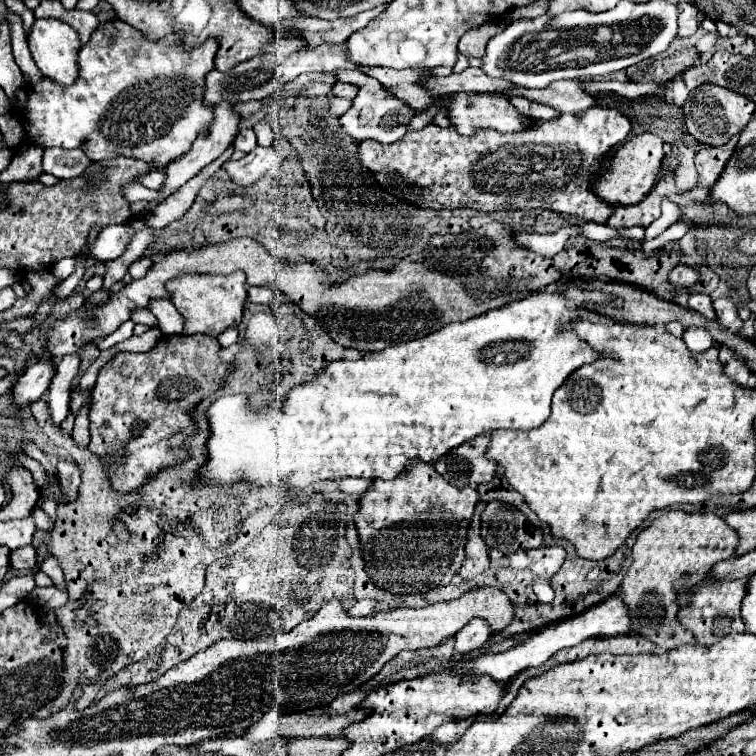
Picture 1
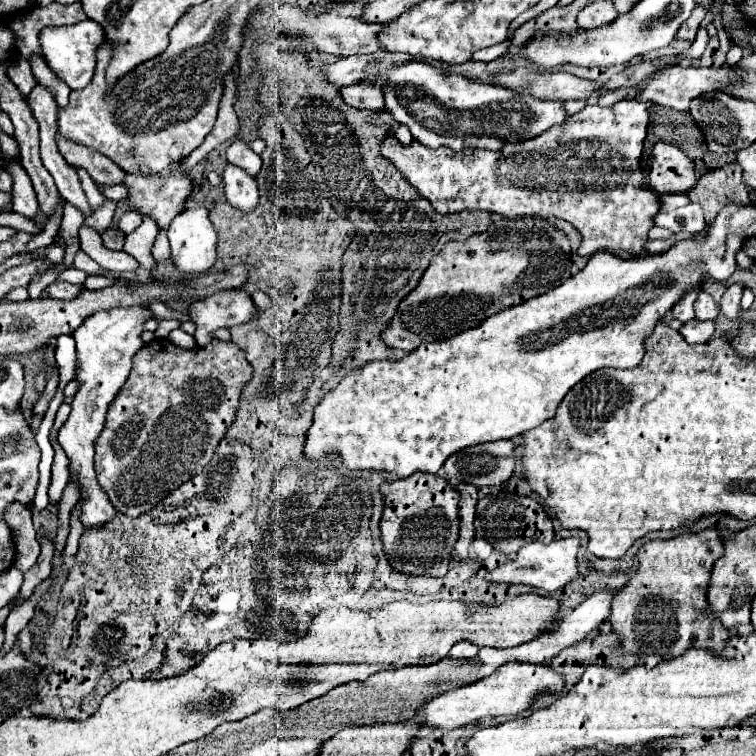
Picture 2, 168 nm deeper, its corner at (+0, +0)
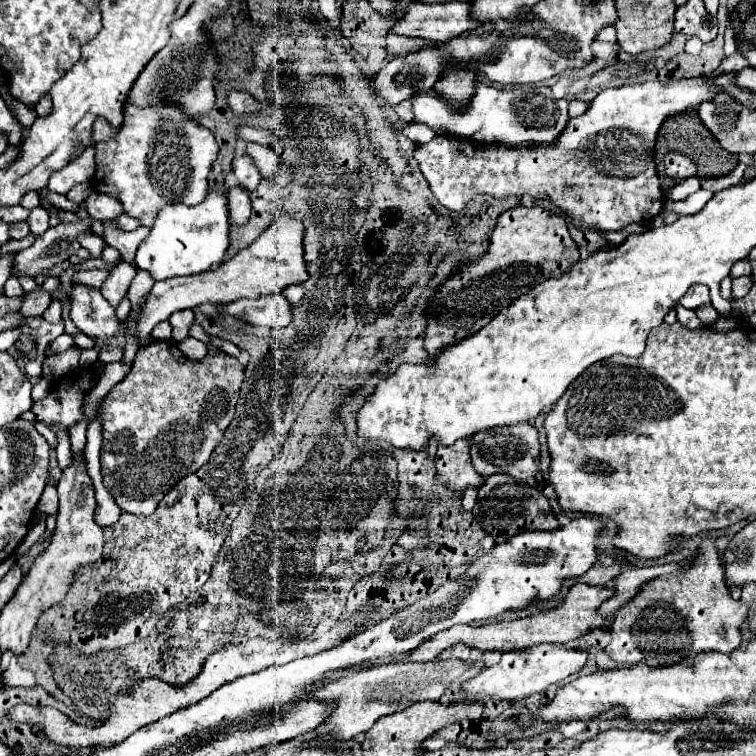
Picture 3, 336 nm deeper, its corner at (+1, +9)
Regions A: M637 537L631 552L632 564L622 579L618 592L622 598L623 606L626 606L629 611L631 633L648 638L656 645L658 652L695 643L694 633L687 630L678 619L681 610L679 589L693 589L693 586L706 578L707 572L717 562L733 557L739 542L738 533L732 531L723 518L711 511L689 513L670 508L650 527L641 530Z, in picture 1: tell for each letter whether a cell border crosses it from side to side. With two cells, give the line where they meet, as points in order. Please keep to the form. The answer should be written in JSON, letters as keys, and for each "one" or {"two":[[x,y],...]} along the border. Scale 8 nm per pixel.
{"A":"one"}

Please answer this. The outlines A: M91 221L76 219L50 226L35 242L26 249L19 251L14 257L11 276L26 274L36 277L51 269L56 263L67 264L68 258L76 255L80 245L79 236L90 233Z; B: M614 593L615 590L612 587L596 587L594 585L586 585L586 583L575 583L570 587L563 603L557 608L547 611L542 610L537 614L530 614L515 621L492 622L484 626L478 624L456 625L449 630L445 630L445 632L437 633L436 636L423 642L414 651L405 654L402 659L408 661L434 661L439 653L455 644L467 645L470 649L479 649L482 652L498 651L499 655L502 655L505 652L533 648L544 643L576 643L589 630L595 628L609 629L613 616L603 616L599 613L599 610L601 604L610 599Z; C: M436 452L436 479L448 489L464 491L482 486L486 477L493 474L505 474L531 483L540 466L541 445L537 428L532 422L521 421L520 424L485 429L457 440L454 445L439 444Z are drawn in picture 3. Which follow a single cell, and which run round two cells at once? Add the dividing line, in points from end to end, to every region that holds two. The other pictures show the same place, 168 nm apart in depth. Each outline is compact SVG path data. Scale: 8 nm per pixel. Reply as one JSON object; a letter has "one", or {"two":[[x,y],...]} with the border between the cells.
{"A":"one","B":"one","C":{"two":[[470,437],[469,456],[473,467],[484,479]]}}

